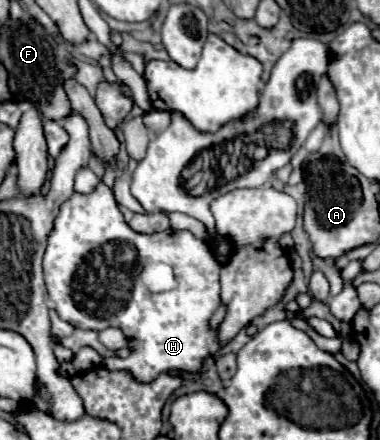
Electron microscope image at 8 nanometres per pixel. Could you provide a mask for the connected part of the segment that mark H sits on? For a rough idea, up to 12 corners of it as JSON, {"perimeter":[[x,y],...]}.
{"perimeter":[[111,188],[63,202],[57,314],[119,328],[143,384],[223,348],[221,266],[187,230],[133,232]]}

